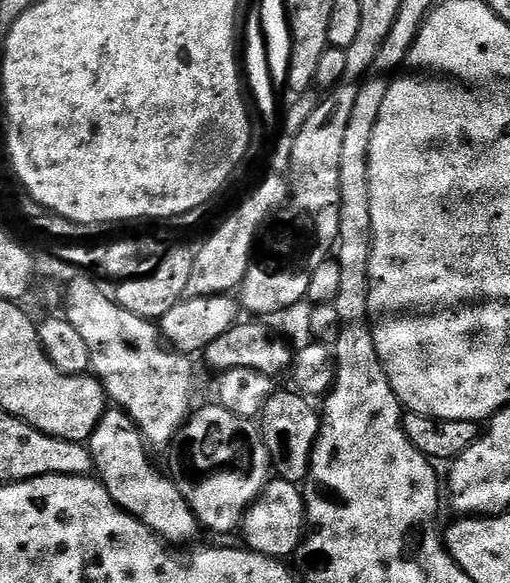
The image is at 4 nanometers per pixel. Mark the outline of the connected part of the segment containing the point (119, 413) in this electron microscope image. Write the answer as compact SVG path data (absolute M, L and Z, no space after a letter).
M107 409L106 415L92 432L88 445L94 461L93 473L121 510L139 518L153 534L157 534L167 544L190 542L200 534L198 521L194 519L194 513L190 511L182 491L150 463L150 458L146 455L148 446L142 432L125 410Z

